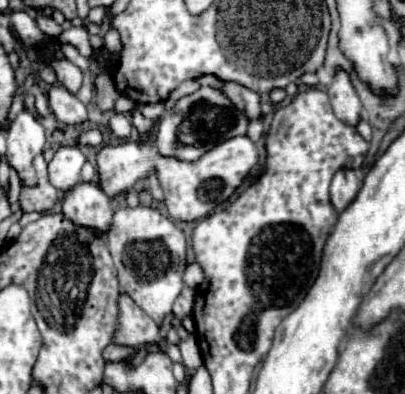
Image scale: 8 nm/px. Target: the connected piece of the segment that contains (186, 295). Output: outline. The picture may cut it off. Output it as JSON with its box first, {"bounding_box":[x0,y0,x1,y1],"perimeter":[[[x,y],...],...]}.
{"bounding_box":[171,287,195,329],"perimeter":[[[185,287],[183,293],[177,297],[177,301],[173,305],[173,311],[171,311],[171,327],[173,329],[177,329],[181,325],[183,317],[191,315],[191,311],[193,311],[193,297],[195,297],[195,293],[189,287]]]}

